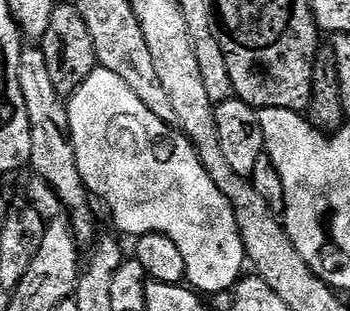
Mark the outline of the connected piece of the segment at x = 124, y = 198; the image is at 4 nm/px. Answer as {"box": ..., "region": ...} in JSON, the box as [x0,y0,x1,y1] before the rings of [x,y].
{"box":[69,67,247,294],"region":[[[104,67],[95,68],[93,74],[69,97],[70,129],[76,150],[76,162],[80,166],[80,178],[84,178],[91,197],[106,203],[114,224],[131,238],[147,236],[153,232],[164,234],[176,242],[180,254],[184,254],[186,280],[189,287],[202,294],[229,292],[243,275],[247,263],[246,251],[236,226],[236,218],[228,198],[220,194],[216,182],[204,170],[193,144],[177,127],[164,123],[132,90],[120,74]]]}

